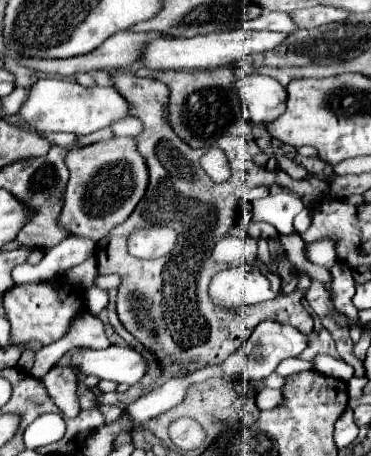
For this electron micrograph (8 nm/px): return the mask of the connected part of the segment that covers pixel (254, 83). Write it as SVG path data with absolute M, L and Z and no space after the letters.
M248 75L242 77L236 83L236 89L240 91L240 97L244 99L252 123L264 127L264 123L272 123L282 115L284 111L284 101L286 101L286 87L280 85L272 77L262 77L262 75Z

